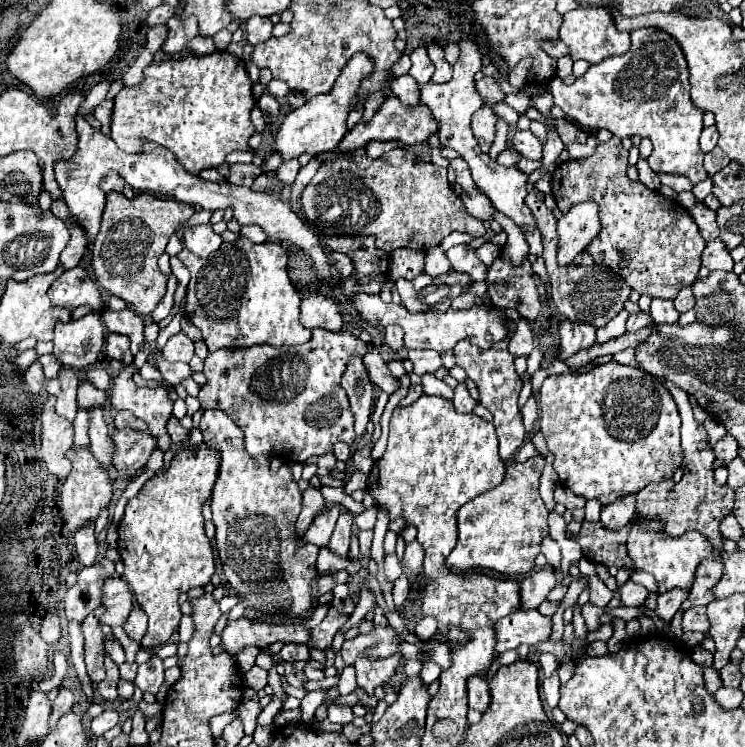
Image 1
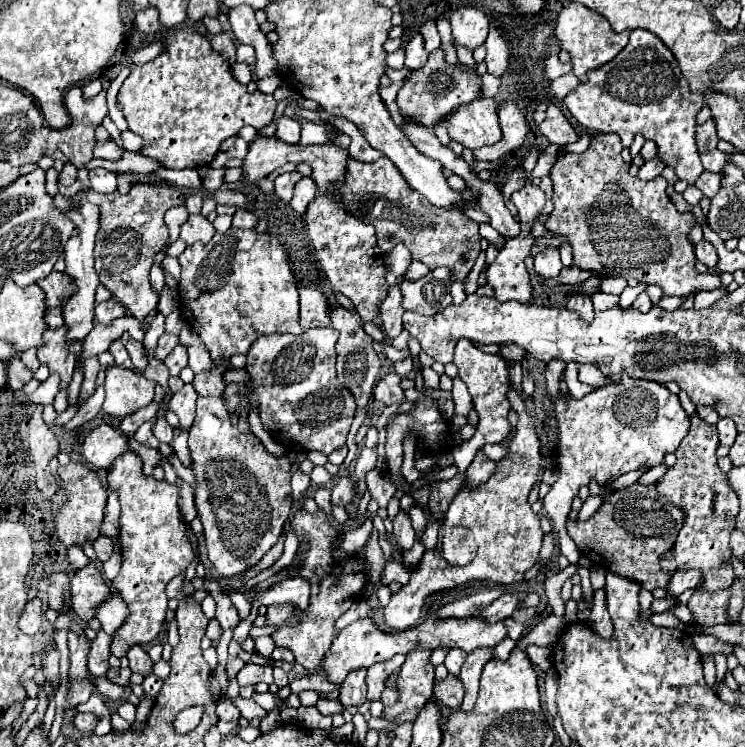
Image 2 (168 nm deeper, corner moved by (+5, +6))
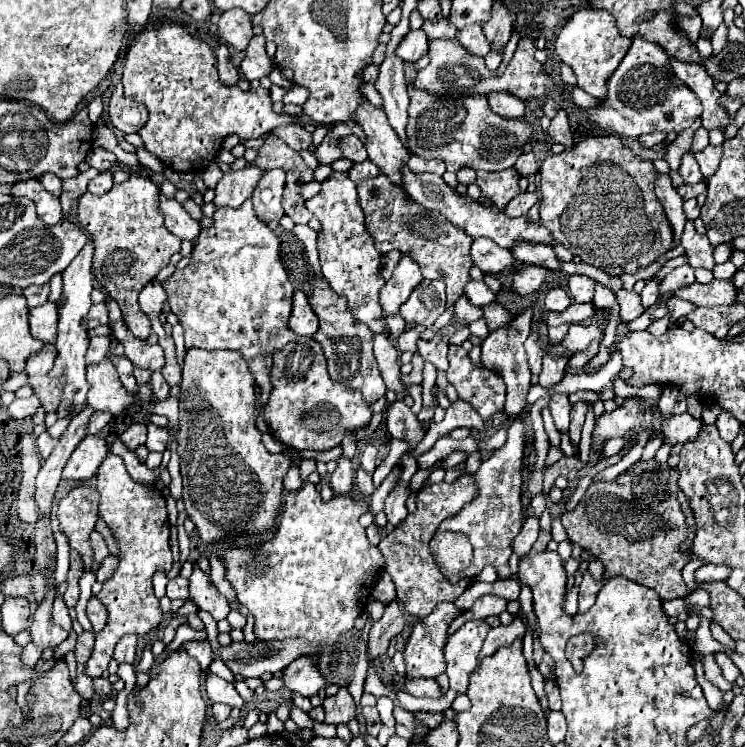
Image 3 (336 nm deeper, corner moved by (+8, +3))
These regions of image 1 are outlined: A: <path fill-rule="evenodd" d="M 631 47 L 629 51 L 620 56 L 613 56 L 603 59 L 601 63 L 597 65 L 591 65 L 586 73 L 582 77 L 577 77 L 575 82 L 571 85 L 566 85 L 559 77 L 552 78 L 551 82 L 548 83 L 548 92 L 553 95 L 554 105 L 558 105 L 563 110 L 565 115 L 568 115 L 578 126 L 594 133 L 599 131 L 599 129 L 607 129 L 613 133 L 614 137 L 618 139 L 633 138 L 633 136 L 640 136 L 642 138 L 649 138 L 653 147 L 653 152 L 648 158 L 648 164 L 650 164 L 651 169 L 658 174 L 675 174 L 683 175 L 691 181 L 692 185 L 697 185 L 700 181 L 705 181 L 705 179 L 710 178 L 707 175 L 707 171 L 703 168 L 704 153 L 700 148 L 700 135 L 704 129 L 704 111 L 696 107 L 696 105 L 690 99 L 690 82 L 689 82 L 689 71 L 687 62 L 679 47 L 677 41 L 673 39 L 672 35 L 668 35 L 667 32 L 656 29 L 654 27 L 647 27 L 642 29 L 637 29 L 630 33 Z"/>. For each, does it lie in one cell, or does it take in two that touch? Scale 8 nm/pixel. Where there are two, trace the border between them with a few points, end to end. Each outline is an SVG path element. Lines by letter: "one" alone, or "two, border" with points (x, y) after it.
A: one

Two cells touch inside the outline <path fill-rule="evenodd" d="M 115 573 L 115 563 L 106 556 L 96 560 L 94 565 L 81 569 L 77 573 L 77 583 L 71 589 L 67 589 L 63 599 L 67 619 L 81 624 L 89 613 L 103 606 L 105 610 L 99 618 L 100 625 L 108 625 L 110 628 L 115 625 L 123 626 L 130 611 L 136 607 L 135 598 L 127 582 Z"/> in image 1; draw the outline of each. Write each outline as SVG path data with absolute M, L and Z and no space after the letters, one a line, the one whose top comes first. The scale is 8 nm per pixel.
M106 556L81 569L77 573L77 583L67 589L63 599L67 619L81 624L89 613L99 608L104 579L115 573L115 563Z
M114 575L104 579L100 606L105 607L99 618L101 626L123 626L136 605L134 593L121 576Z

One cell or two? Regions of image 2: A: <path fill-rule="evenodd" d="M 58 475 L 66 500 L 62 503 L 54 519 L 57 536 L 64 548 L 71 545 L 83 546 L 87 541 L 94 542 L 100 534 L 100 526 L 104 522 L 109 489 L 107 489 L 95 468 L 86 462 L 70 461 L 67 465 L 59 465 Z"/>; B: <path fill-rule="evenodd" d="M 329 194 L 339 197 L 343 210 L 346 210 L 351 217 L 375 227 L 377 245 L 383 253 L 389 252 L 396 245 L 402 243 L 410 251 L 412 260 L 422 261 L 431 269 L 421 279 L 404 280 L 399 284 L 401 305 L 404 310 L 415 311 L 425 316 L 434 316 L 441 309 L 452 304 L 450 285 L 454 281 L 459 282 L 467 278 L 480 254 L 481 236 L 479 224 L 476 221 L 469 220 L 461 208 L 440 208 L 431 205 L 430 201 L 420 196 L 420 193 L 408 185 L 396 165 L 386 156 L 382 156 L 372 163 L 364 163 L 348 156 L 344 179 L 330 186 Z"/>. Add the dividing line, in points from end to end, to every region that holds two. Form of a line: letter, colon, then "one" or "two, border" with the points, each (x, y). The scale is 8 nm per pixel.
A: one
B: two, border (431, 270), (437, 266), (446, 267), (452, 273), (452, 282)

